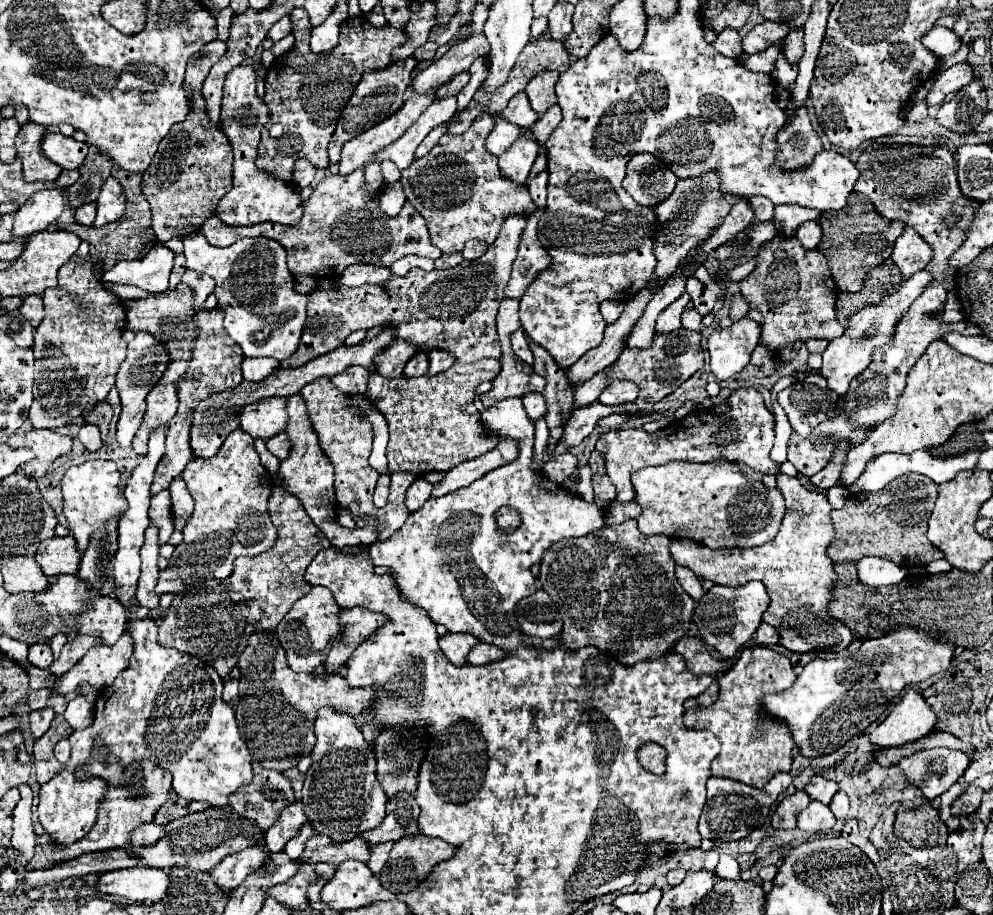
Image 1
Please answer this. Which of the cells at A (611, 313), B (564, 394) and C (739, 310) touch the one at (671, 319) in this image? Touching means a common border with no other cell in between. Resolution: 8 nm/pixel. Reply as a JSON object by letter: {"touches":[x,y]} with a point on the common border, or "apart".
{"A":"apart","B":"apart","C":"apart"}

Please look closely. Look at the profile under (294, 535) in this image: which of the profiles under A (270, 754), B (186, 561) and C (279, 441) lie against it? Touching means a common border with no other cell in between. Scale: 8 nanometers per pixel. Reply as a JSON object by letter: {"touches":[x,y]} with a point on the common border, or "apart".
{"A":{"touches":[247,640]},"B":{"touches":[257,553]},"C":"apart"}

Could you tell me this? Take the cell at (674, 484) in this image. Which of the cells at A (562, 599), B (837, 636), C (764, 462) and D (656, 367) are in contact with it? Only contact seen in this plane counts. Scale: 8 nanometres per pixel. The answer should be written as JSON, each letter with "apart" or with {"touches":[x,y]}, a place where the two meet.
{"A":{"touches":[649,534]},"B":{"touches":[739,547]},"C":{"touches":[671,461]},"D":"apart"}

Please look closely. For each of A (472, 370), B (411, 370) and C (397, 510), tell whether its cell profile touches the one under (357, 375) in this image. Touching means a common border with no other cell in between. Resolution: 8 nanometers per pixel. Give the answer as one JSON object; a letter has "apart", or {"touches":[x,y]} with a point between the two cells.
{"A":{"touches":[366,383]},"B":"apart","C":{"touches":[336,386]}}

